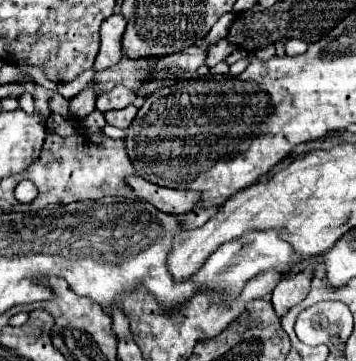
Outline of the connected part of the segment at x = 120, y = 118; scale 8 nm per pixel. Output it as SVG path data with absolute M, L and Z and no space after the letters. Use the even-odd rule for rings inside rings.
M128 105L128 107L124 107L124 109L114 109L114 111L108 111L108 113L104 113L104 115L106 115L106 121L108 121L110 125L120 127L120 129L128 129L128 125L132 123L136 111L138 111L138 109L136 109L134 105Z

